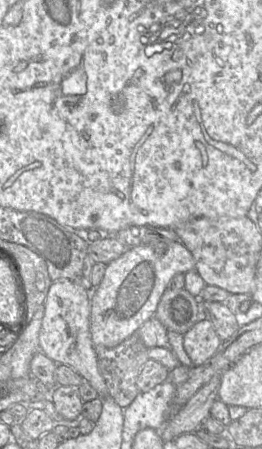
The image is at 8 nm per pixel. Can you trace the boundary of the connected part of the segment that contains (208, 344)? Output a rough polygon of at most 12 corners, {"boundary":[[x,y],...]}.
{"boundary":[[209,319],[184,334],[193,367],[206,363],[222,341]]}

